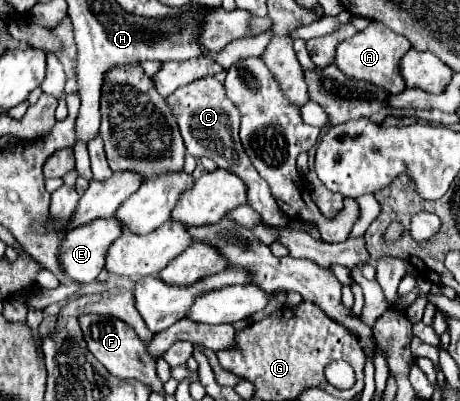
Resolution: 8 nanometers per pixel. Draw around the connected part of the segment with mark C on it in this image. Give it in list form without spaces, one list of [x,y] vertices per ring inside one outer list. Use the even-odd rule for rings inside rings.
[[[206,75],[202,79],[196,79],[192,83],[188,83],[186,87],[176,89],[172,95],[166,97],[166,103],[168,103],[168,107],[172,109],[172,115],[178,121],[178,127],[180,127],[180,133],[184,137],[188,153],[192,157],[196,157],[196,159],[210,157],[218,167],[238,175],[244,181],[244,185],[246,185],[248,205],[254,211],[258,211],[268,225],[284,227],[286,225],[285,222],[288,222],[288,218],[279,210],[274,197],[270,195],[268,183],[258,175],[258,171],[250,163],[248,155],[244,153],[244,147],[242,147],[240,137],[238,137],[240,111],[226,97],[224,85],[214,75]]]

